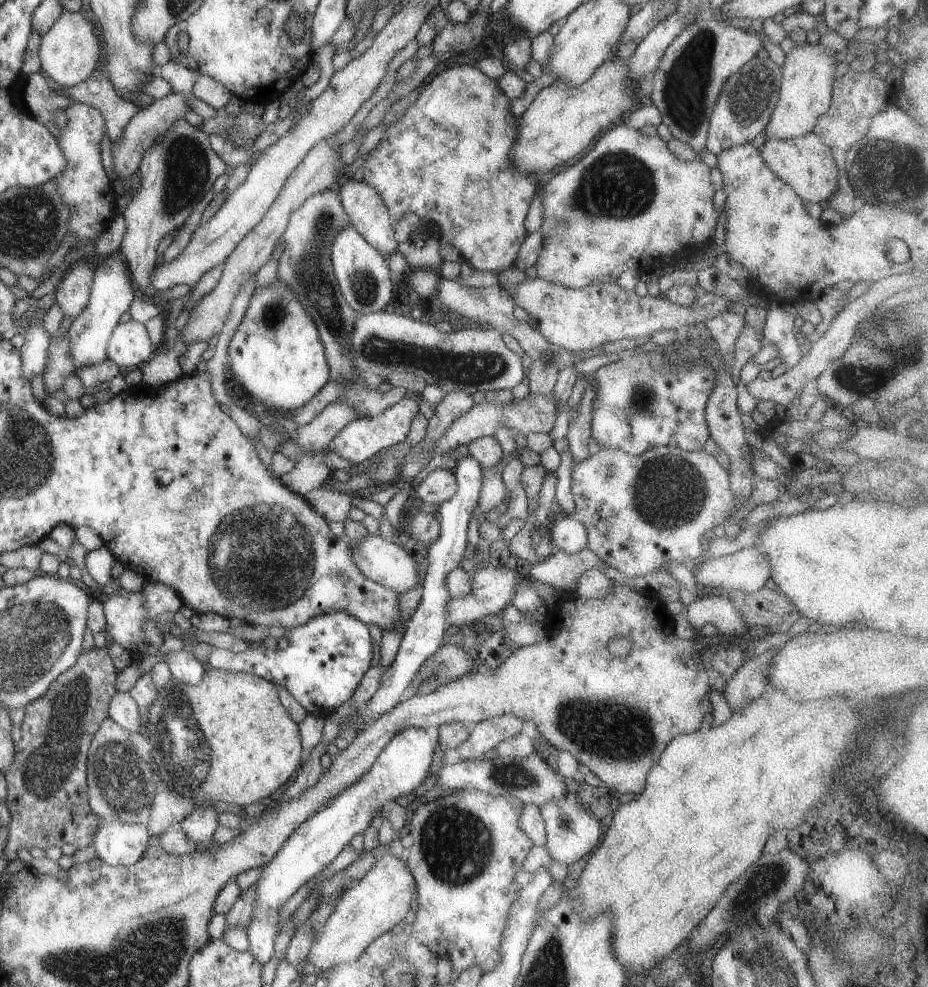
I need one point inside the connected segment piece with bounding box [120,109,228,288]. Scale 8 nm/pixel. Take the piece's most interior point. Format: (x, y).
(177, 171)

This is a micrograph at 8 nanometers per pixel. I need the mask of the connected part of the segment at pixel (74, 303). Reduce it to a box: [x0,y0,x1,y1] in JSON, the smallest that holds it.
[55,260,94,318]

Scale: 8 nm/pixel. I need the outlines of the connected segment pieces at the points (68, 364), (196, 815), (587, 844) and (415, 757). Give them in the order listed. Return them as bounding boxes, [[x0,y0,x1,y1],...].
[[42,334,76,396],[181,805,220,846],[539,793,601,866],[247,728,437,966]]

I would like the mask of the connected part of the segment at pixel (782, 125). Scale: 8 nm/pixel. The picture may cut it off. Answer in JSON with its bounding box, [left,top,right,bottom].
[766,44,837,140]

